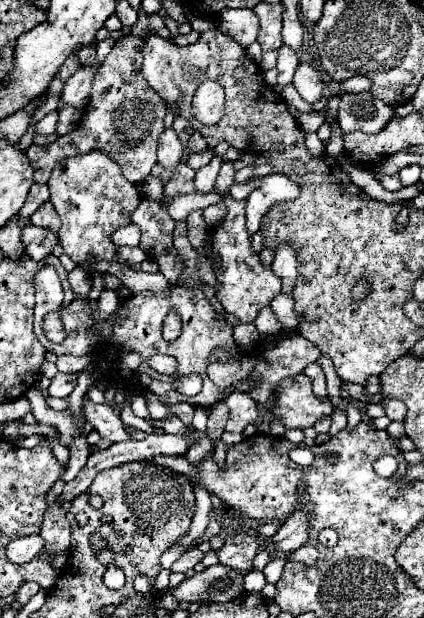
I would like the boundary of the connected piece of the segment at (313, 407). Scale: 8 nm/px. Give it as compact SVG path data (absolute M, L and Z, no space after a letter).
M305 374L283 380L277 386L275 398L277 408L269 410L271 420L281 418L287 428L313 426L317 420L331 416L331 412L335 410L329 398L321 400L313 394L313 382Z

